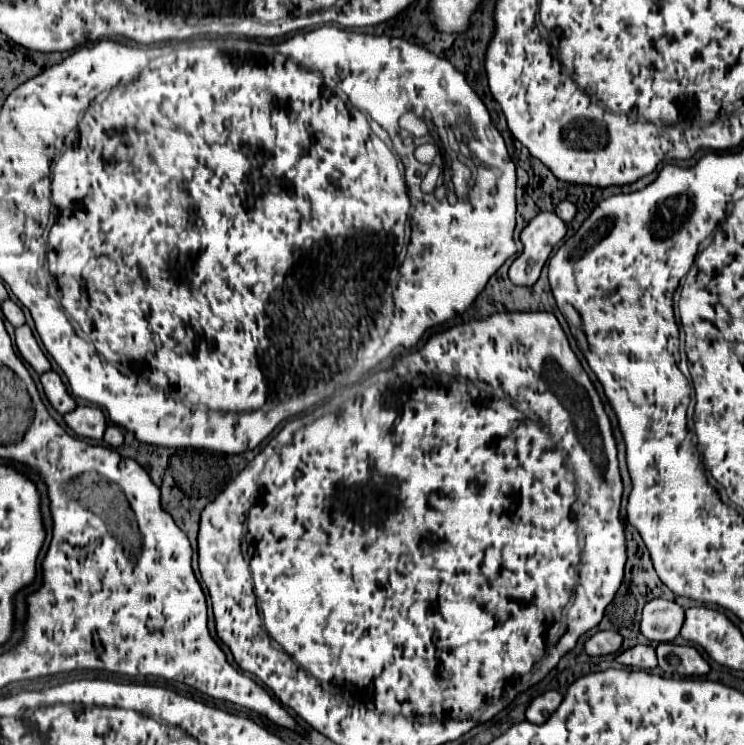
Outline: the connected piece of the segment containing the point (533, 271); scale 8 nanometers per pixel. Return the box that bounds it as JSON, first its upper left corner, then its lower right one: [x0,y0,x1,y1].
[508,212,566,286]

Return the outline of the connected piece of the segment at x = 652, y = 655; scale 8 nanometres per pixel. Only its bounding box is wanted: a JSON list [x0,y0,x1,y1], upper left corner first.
[618,644,658,670]

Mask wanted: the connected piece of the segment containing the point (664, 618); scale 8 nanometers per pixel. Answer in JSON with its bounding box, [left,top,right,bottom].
[642,600,684,642]

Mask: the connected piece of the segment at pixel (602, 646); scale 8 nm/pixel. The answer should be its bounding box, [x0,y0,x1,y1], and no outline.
[584,632,622,656]

